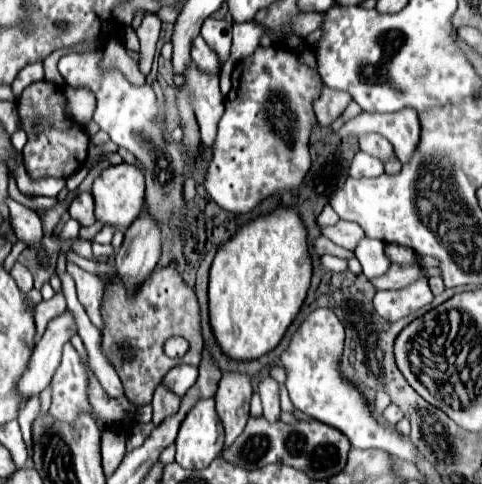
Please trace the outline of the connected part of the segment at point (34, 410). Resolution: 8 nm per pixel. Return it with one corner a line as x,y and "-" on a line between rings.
34,396
22,407
17,418
30,458
32,456
32,424
38,416
39,411
39,396

